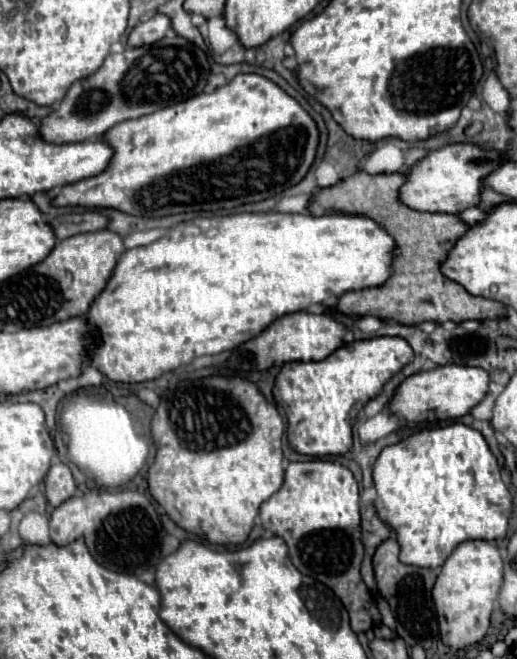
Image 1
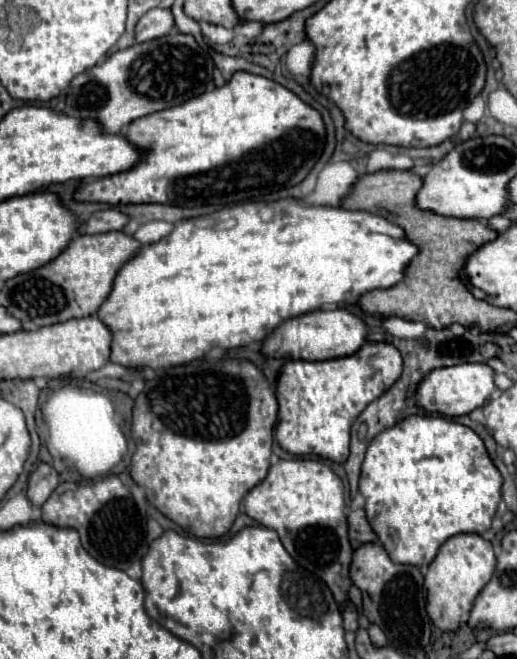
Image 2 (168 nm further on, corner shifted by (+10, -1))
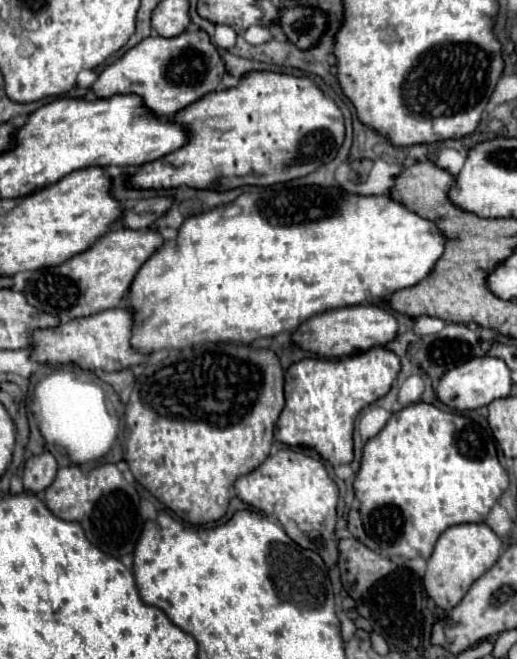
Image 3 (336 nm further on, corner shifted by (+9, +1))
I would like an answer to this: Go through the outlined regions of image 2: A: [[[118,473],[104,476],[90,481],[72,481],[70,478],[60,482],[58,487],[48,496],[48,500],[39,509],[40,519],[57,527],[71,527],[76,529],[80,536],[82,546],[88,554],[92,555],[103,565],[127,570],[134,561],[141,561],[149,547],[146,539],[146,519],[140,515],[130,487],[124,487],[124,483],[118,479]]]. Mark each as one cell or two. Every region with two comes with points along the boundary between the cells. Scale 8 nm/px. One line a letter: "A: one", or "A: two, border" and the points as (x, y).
A: one

